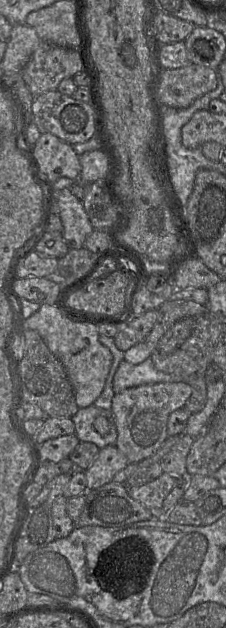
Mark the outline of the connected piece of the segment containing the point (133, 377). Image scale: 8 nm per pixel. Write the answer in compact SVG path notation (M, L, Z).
M151 357L140 364L123 360L114 375L113 389L115 393L120 393L128 388L163 382L183 382L183 377L157 370Z

